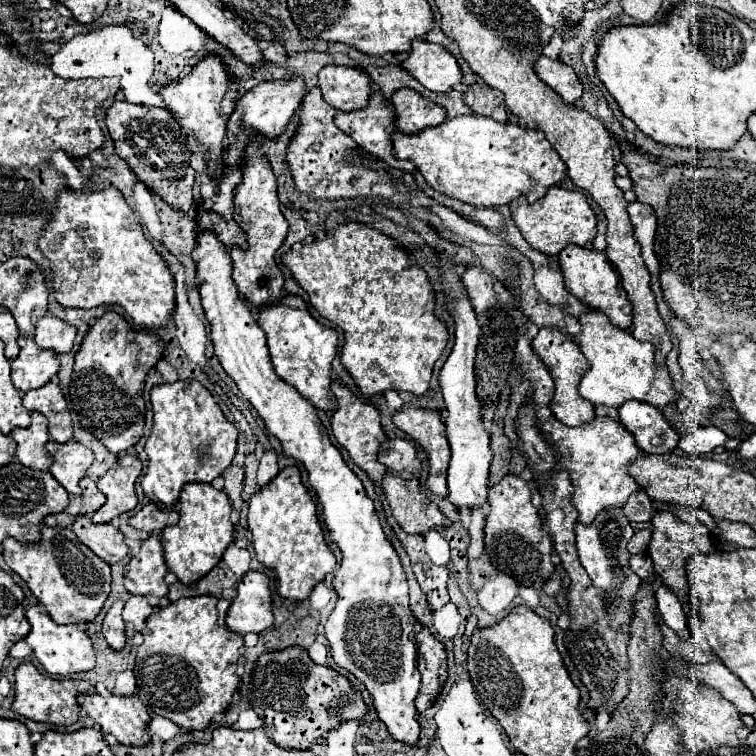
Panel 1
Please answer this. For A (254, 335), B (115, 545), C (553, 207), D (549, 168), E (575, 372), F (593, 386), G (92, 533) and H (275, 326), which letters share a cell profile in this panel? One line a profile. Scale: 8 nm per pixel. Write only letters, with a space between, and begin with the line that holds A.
A
B G
C
D
E
F
H

